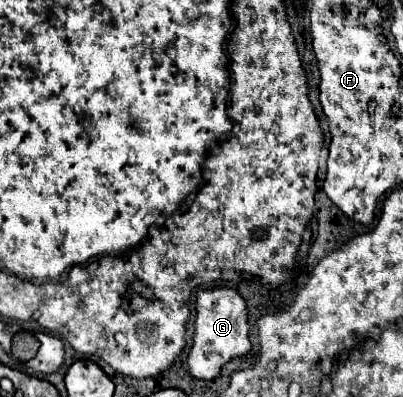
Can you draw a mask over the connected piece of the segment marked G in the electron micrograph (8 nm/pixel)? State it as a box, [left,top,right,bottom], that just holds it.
[188,288,250,380]

